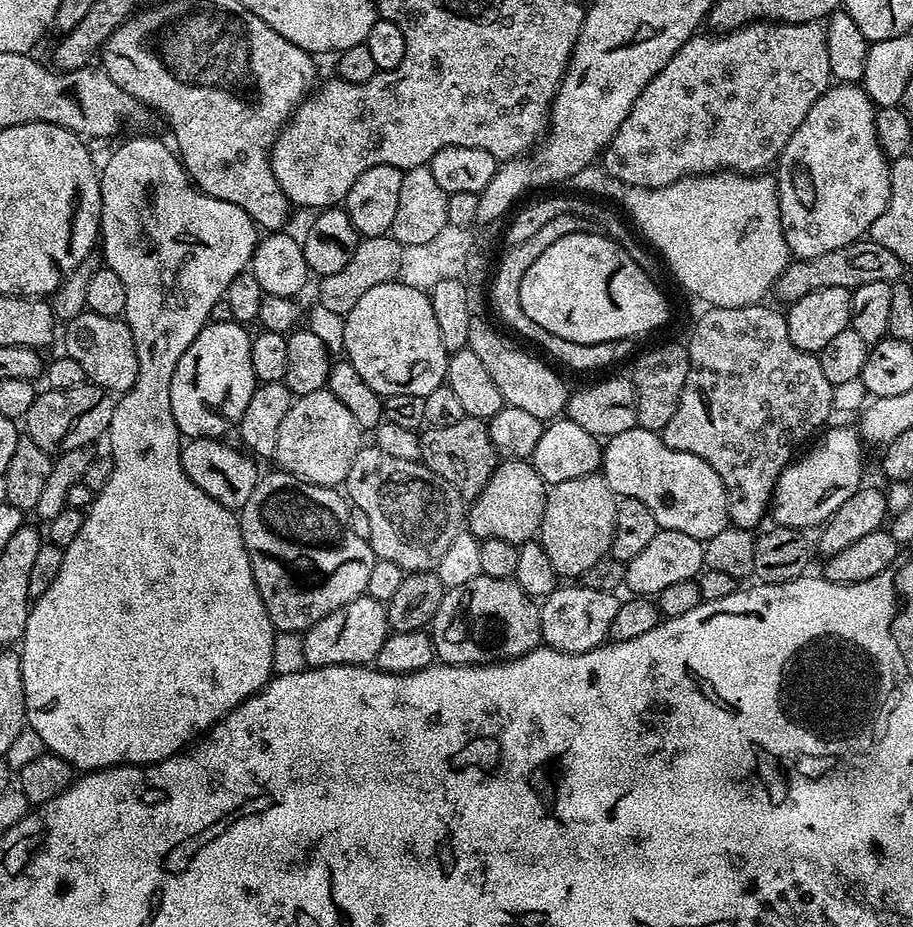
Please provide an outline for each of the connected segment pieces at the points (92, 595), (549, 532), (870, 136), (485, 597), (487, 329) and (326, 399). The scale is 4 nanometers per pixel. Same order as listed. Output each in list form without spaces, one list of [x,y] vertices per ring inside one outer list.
[[[136,136],[133,140],[118,145],[113,150],[112,157],[102,164],[98,172],[102,248],[104,244],[103,263],[110,270],[114,270],[122,281],[122,286],[126,286],[126,306],[122,319],[130,326],[130,334],[134,338],[134,346],[138,354],[138,378],[131,390],[123,393],[115,401],[112,409],[112,421],[106,433],[106,440],[112,443],[110,455],[114,462],[110,482],[106,482],[102,491],[95,493],[92,505],[86,510],[82,530],[78,530],[78,538],[74,538],[74,542],[70,542],[70,546],[64,549],[62,570],[58,570],[58,578],[54,578],[50,590],[46,590],[46,594],[35,597],[34,603],[29,607],[28,621],[24,627],[22,643],[18,648],[22,686],[26,686],[28,727],[36,731],[38,738],[42,738],[47,751],[60,756],[76,770],[115,768],[121,764],[156,764],[160,760],[170,758],[177,752],[187,749],[197,738],[203,737],[226,713],[260,691],[274,675],[270,654],[274,654],[276,632],[266,614],[266,606],[258,594],[258,586],[252,577],[250,558],[244,545],[237,513],[231,508],[224,508],[218,502],[214,502],[210,494],[202,494],[202,490],[198,490],[198,486],[194,486],[194,482],[186,478],[186,470],[182,470],[180,465],[178,453],[182,447],[182,437],[176,429],[170,406],[170,382],[174,378],[174,370],[182,354],[186,354],[190,346],[188,308],[180,308],[180,304],[172,300],[172,292],[160,292],[160,264],[156,264],[156,250],[160,250],[162,256],[168,256],[170,262],[178,262],[178,264],[186,262],[184,264],[186,268],[182,268],[184,272],[182,278],[190,280],[190,286],[202,286],[202,292],[206,292],[206,304],[210,302],[215,304],[223,299],[224,292],[238,273],[249,267],[248,262],[254,254],[258,240],[258,226],[240,206],[222,202],[221,199],[208,196],[196,188],[175,151],[169,145],[168,148],[160,140],[151,140],[148,136]]]
[[[600,474],[570,478],[549,487],[538,539],[557,577],[583,577],[594,562],[605,559],[611,553],[617,499],[614,489]]]
[[[836,82],[825,90],[814,106],[810,106],[810,114],[802,118],[802,126],[790,134],[790,142],[786,142],[780,152],[774,179],[782,234],[789,253],[795,259],[818,258],[830,254],[830,250],[865,239],[871,233],[878,214],[886,210],[886,202],[890,202],[890,161],[878,146],[874,134],[875,117],[876,108],[859,83]]]
[[[479,576],[466,586],[449,588],[438,606],[430,625],[432,645],[436,651],[436,660],[442,664],[495,664],[505,660],[515,660],[541,647],[540,638],[540,604],[523,592],[515,579],[490,578]]]
[[[472,319],[467,347],[478,354],[482,366],[486,366],[490,378],[494,378],[494,386],[498,386],[505,405],[518,406],[518,410],[526,410],[534,414],[534,418],[545,422],[557,419],[567,409],[570,388],[564,385],[563,378],[547,364],[549,361],[539,360],[538,357],[507,344],[486,321]]]
[[[321,390],[298,396],[293,399],[290,410],[286,410],[286,418],[282,418],[274,460],[283,471],[306,482],[336,488],[348,479],[350,466],[362,447],[360,436],[362,430],[354,414],[350,414],[332,392]]]

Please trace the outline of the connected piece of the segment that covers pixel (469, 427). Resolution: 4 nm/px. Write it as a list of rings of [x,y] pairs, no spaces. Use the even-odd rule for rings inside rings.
[[[465,415],[462,422],[451,426],[425,427],[420,432],[420,460],[431,472],[438,474],[438,478],[450,482],[450,486],[454,486],[454,490],[468,502],[475,500],[482,486],[490,482],[490,474],[494,474],[498,463],[487,423]]]

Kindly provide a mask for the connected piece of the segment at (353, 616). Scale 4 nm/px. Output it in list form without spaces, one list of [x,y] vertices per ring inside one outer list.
[[[367,594],[354,598],[354,602],[346,602],[334,614],[326,614],[314,626],[303,633],[303,652],[309,668],[321,668],[331,664],[359,664],[368,666],[373,663],[382,650],[382,642],[390,635],[388,627],[388,610],[382,603]]]

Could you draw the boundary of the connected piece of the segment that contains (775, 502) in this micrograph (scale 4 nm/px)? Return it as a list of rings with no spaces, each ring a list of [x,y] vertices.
[[[855,427],[831,428],[807,449],[809,452],[805,456],[797,455],[778,478],[776,493],[772,495],[770,516],[776,519],[773,521],[779,527],[809,530],[823,526],[834,510],[838,510],[838,506],[842,506],[850,494],[862,487],[863,480],[860,479],[864,476],[864,452],[860,449],[862,441],[859,431]]]

